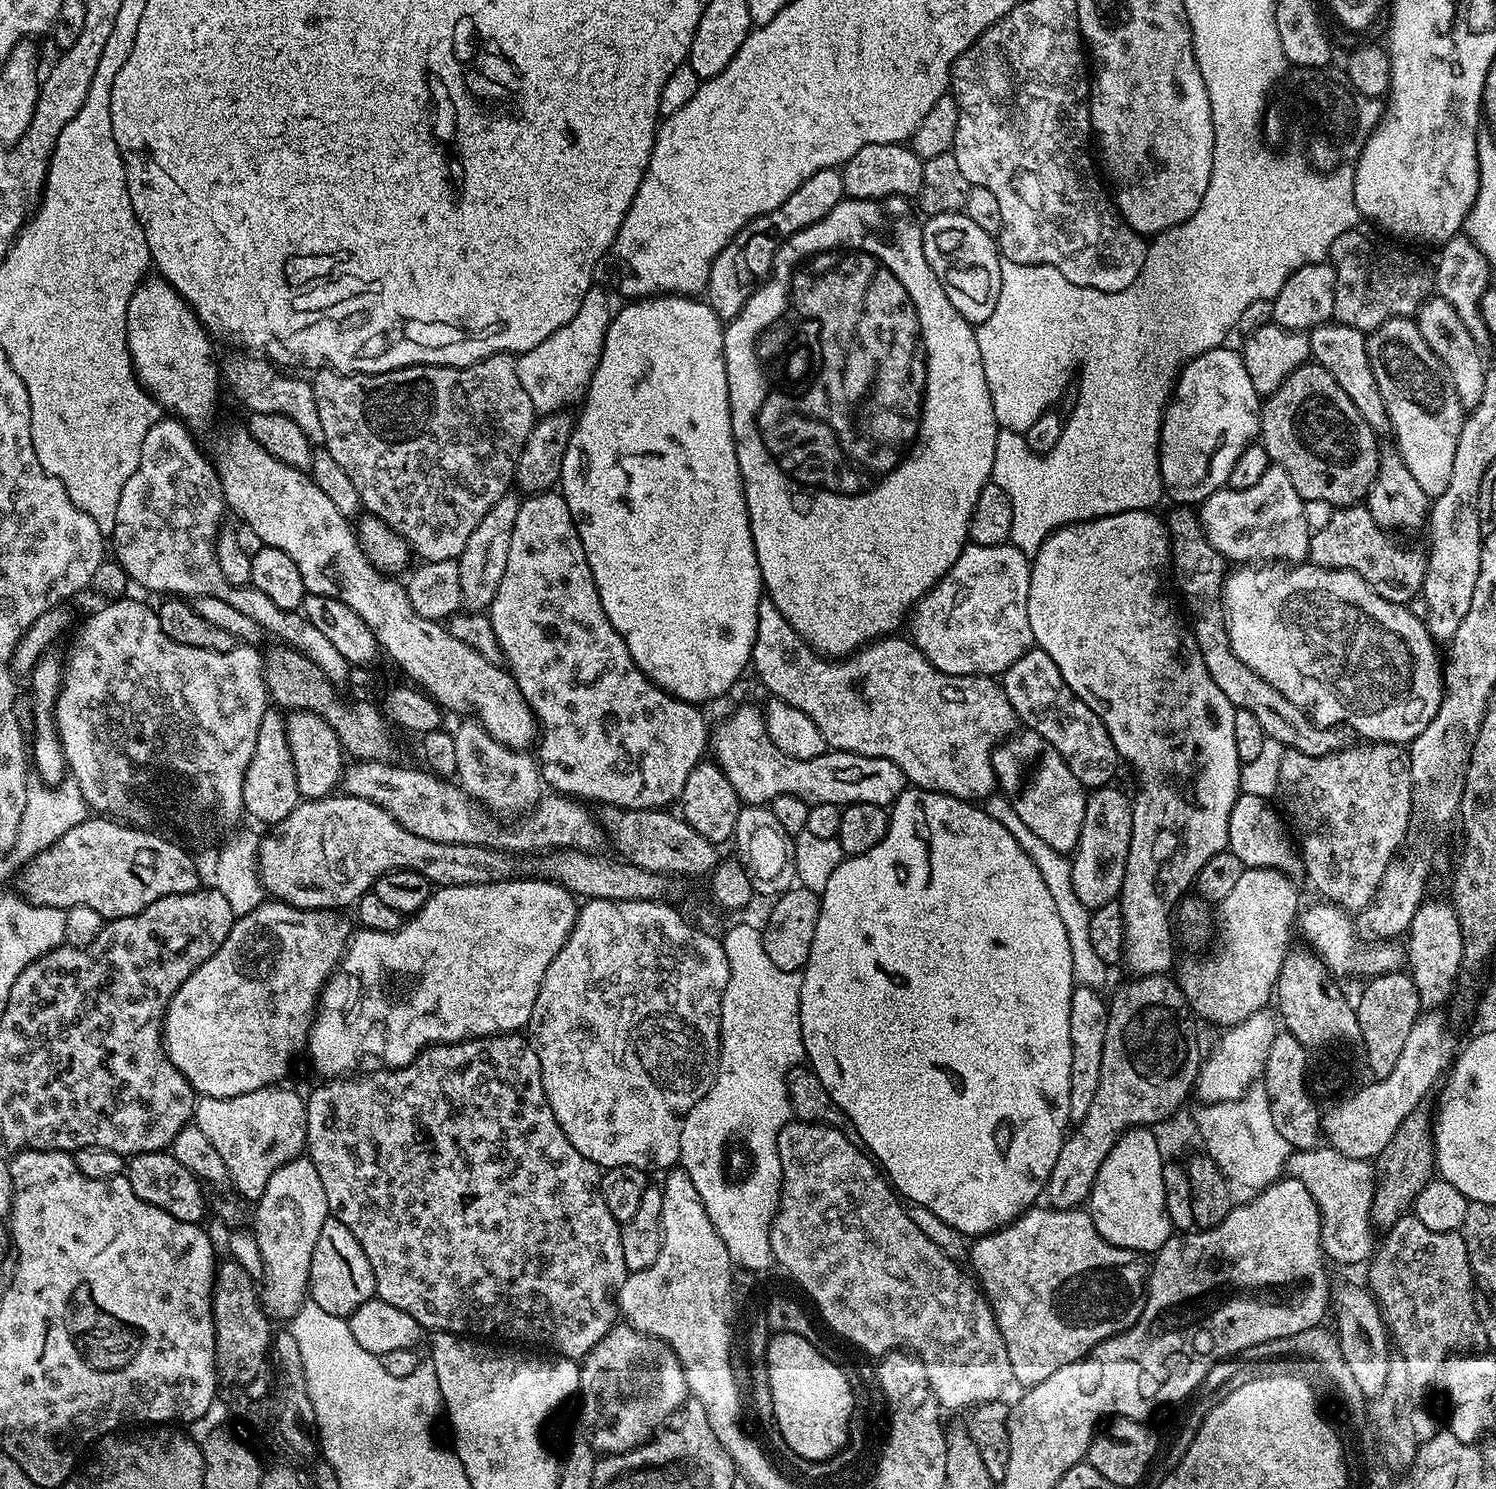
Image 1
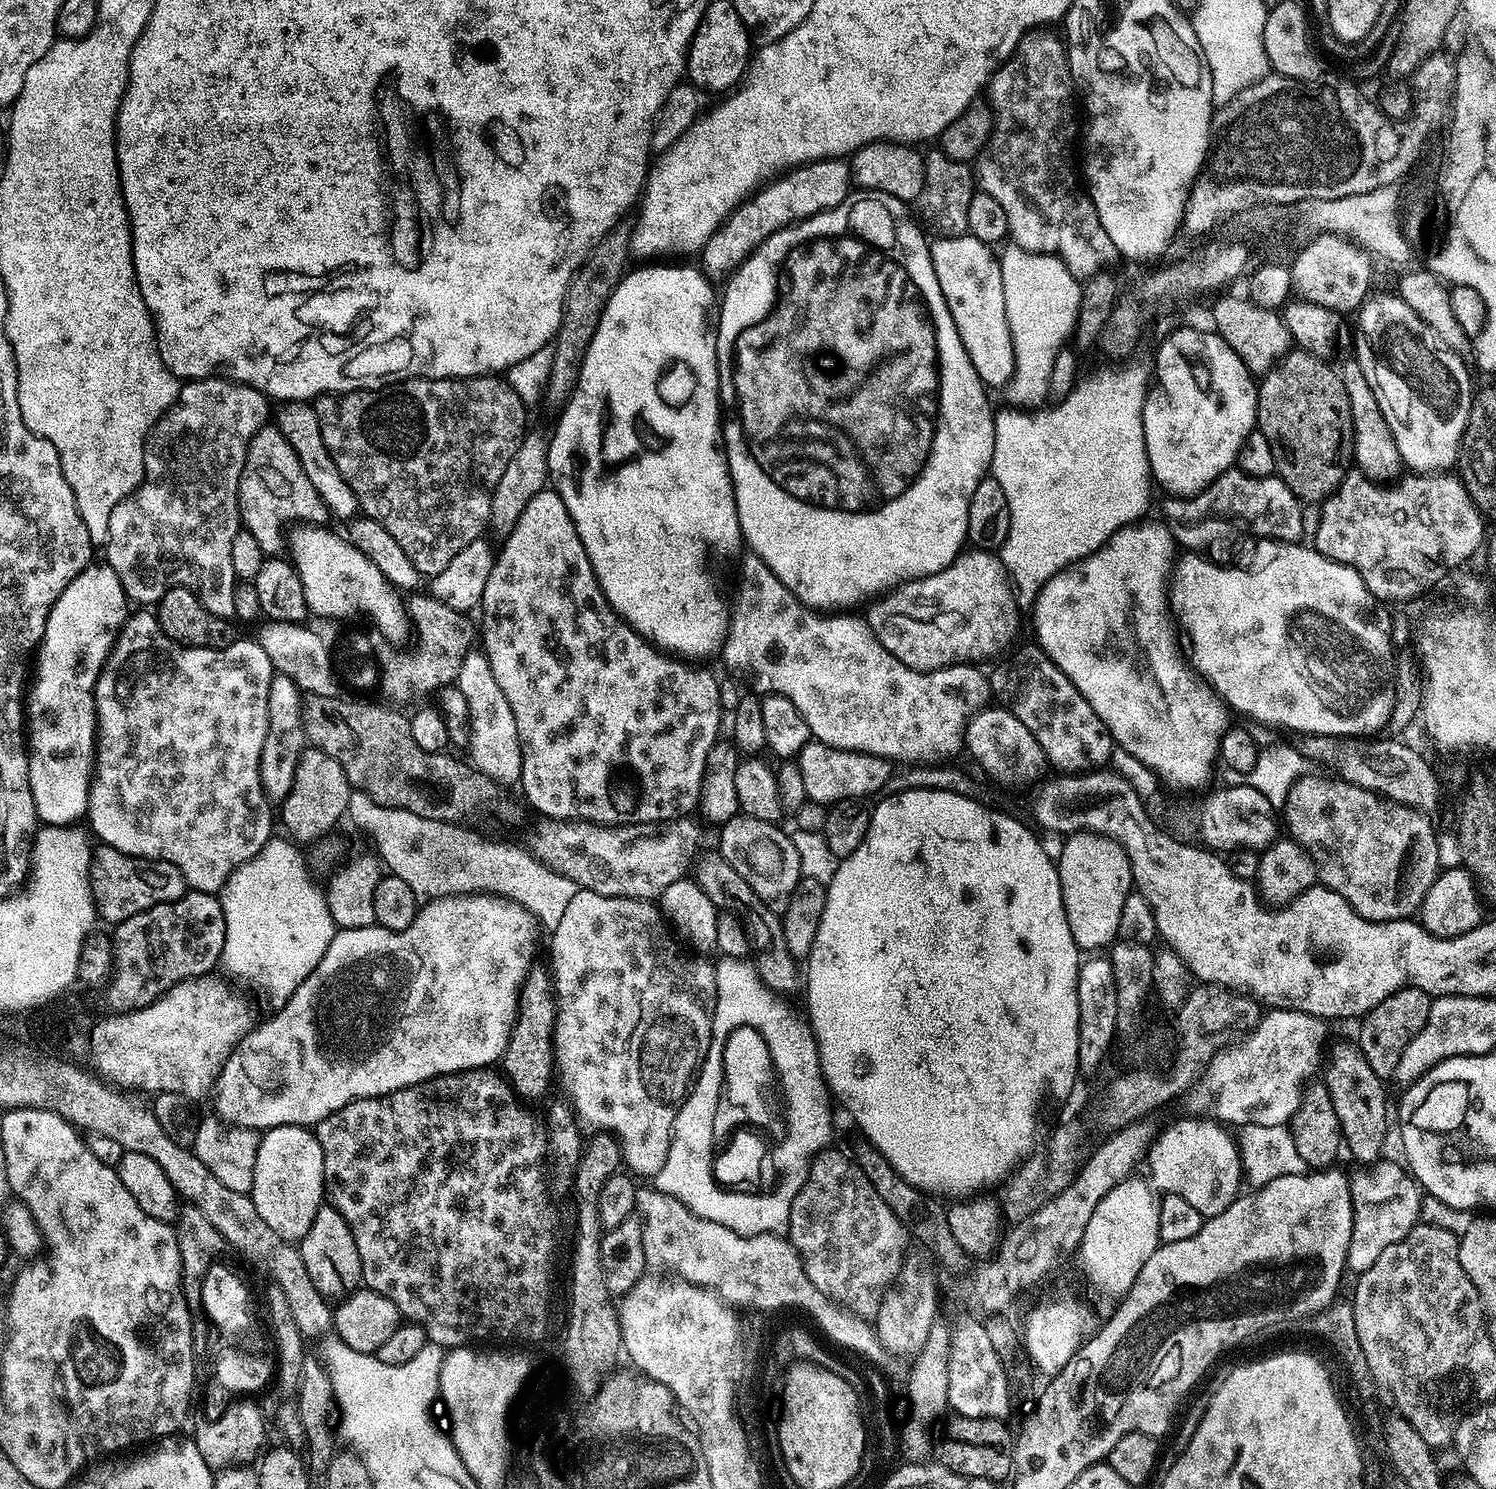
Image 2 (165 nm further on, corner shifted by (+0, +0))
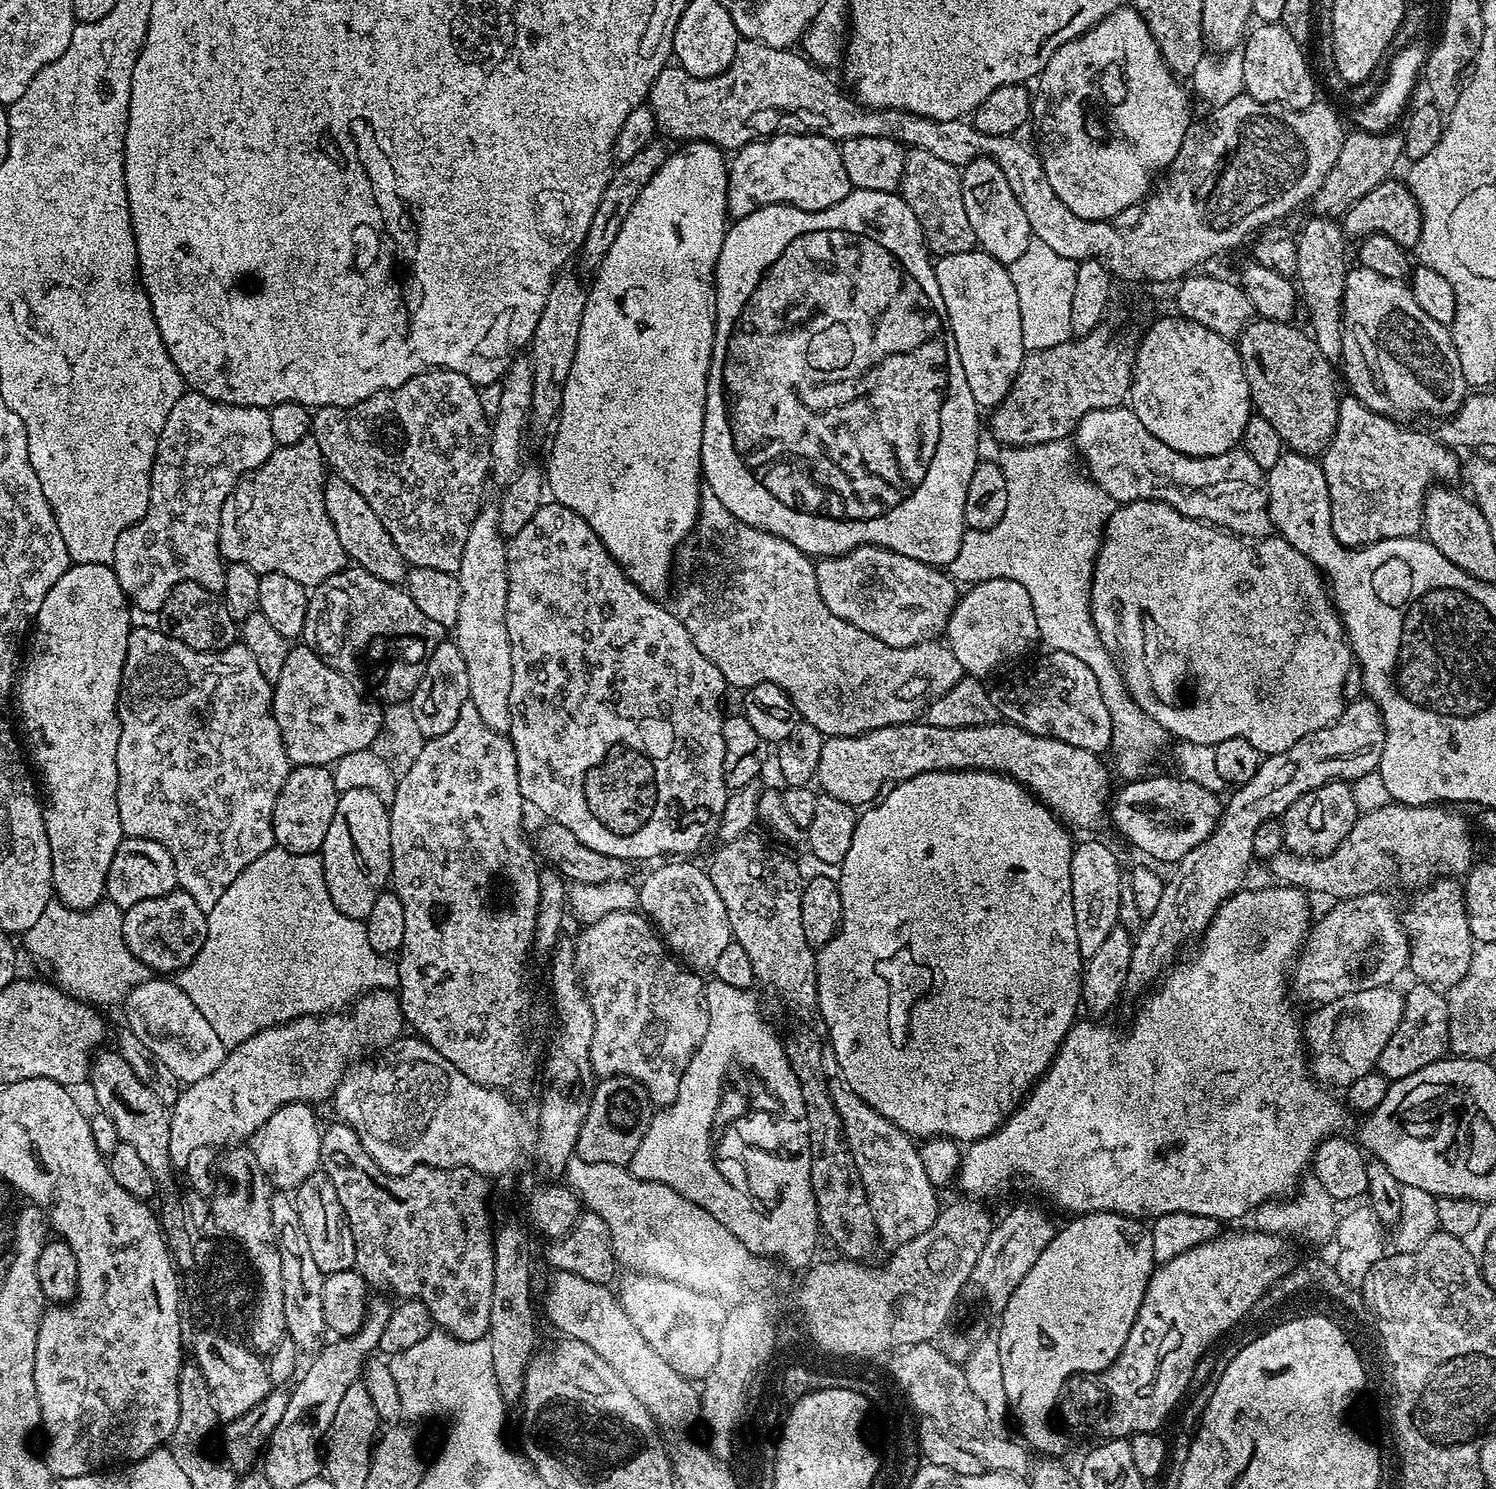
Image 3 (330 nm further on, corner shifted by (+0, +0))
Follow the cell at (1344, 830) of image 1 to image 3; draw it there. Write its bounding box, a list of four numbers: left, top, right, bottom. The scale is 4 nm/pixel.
[1402,878,1474,990]

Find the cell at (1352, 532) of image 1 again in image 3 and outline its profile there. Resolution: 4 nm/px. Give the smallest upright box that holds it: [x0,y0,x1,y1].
[1322,395,1462,548]

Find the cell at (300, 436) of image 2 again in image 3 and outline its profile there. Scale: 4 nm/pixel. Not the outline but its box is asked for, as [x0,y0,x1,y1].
[324,474,406,585]

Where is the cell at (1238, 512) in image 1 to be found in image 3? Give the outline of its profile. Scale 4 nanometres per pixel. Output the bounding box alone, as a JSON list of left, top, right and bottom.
[1074,406,1273,534]

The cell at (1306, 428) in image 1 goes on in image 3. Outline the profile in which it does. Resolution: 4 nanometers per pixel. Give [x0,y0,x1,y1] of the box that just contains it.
[1238,318,1341,457]

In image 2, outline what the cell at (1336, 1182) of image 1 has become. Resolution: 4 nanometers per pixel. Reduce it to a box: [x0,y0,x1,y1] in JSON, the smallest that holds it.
[1348,1158,1422,1270]

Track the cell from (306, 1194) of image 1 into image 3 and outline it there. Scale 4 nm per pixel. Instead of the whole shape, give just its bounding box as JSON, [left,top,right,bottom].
[251,1104,322,1190]

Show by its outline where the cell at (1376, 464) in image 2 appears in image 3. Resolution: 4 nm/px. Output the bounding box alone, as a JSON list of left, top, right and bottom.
[1294,215,1349,362]

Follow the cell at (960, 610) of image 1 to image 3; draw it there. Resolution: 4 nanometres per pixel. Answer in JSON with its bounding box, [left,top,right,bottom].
[815,544,958,648]

